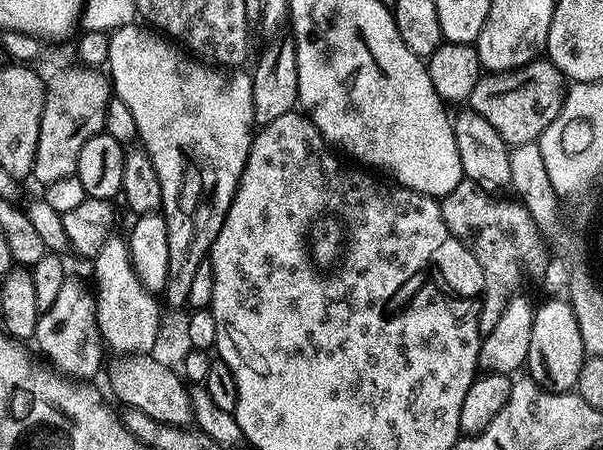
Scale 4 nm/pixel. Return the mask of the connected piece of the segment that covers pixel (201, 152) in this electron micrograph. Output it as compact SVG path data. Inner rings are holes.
M142 24L122 26L110 34L108 78L113 83L113 93L124 104L128 104L132 111L141 145L149 154L156 174L160 176L161 213L168 228L168 280L160 291L165 313L167 310L170 314L178 314L190 306L188 292L192 288L195 273L200 264L207 261L248 160L256 123L252 108L254 80L244 71L242 68L234 68L229 72L215 68L179 48L169 37Z

